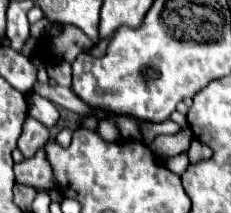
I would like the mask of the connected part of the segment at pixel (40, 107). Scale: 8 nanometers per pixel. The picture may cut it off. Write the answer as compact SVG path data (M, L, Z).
M38 94L28 96L28 114L32 118L36 118L38 122L42 122L44 126L48 126L48 128L52 128L58 122L58 116L60 116L56 106L50 100L46 100Z

